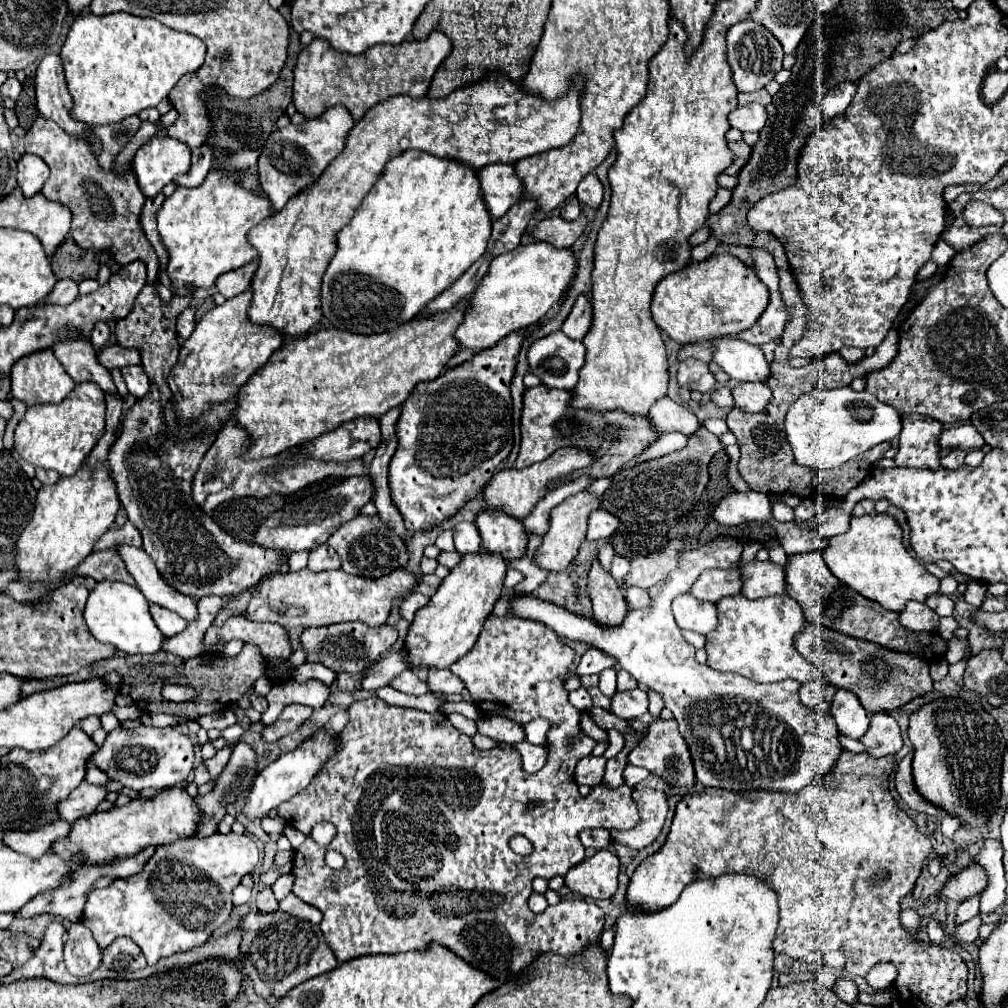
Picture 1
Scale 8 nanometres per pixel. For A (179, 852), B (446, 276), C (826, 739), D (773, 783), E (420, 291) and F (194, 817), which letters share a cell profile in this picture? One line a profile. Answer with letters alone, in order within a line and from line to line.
A
B E
C D
F

